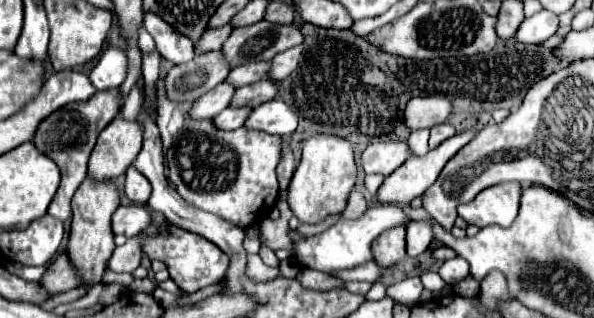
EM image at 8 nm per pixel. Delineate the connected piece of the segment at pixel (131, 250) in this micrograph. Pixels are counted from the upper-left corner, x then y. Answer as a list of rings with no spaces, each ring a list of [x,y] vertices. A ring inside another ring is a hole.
[[[132,236],[128,238],[126,244],[116,246],[112,258],[108,260],[108,268],[114,272],[134,272],[140,266],[142,260],[142,246],[144,246],[144,236]]]

